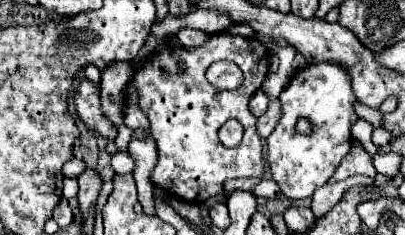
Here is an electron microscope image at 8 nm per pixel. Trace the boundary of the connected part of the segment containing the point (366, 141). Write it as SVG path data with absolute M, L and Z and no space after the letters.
M358 118L352 126L352 138L360 141L372 157L377 152L377 147L371 141L373 127L364 118Z

